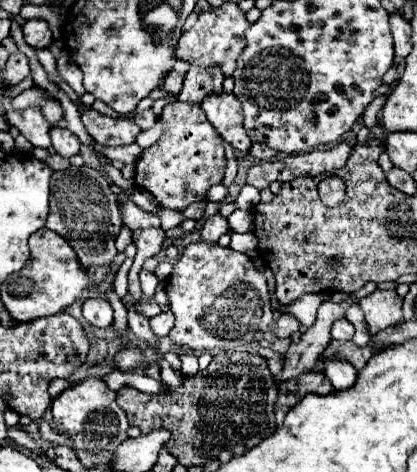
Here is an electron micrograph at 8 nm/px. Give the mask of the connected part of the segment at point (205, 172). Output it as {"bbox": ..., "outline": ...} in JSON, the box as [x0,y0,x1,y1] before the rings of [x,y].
{"bbox":[135,102,227,210],"outline":[[[173,102],[167,104],[159,116],[159,122],[165,124],[165,130],[157,144],[145,148],[135,168],[135,184],[145,188],[159,206],[171,210],[183,210],[185,206],[201,200],[211,184],[223,180],[227,158],[223,148],[223,138],[209,124],[199,104]]]}

